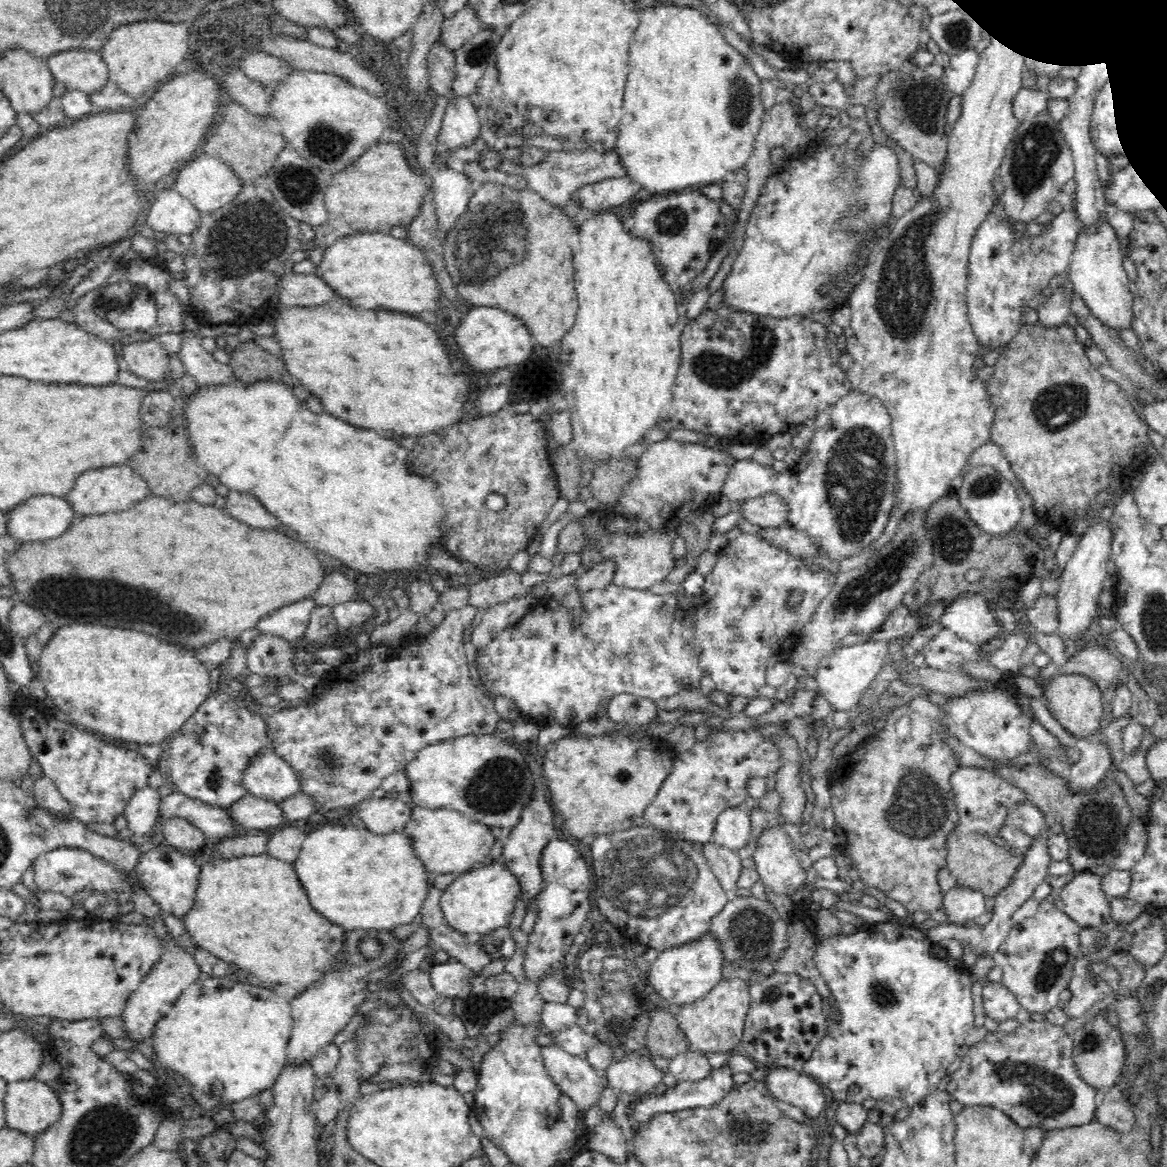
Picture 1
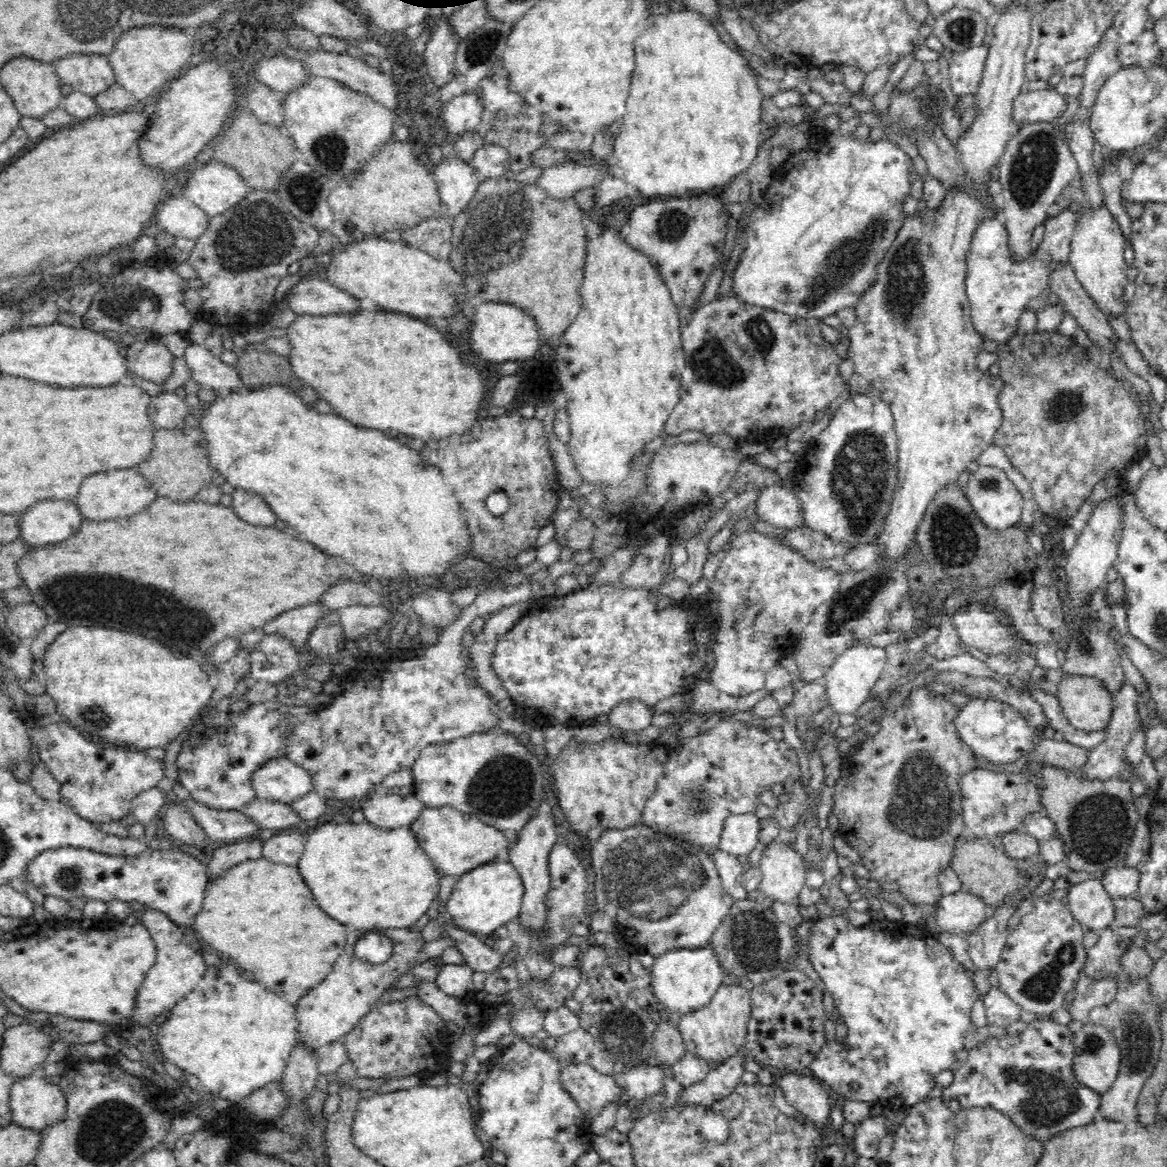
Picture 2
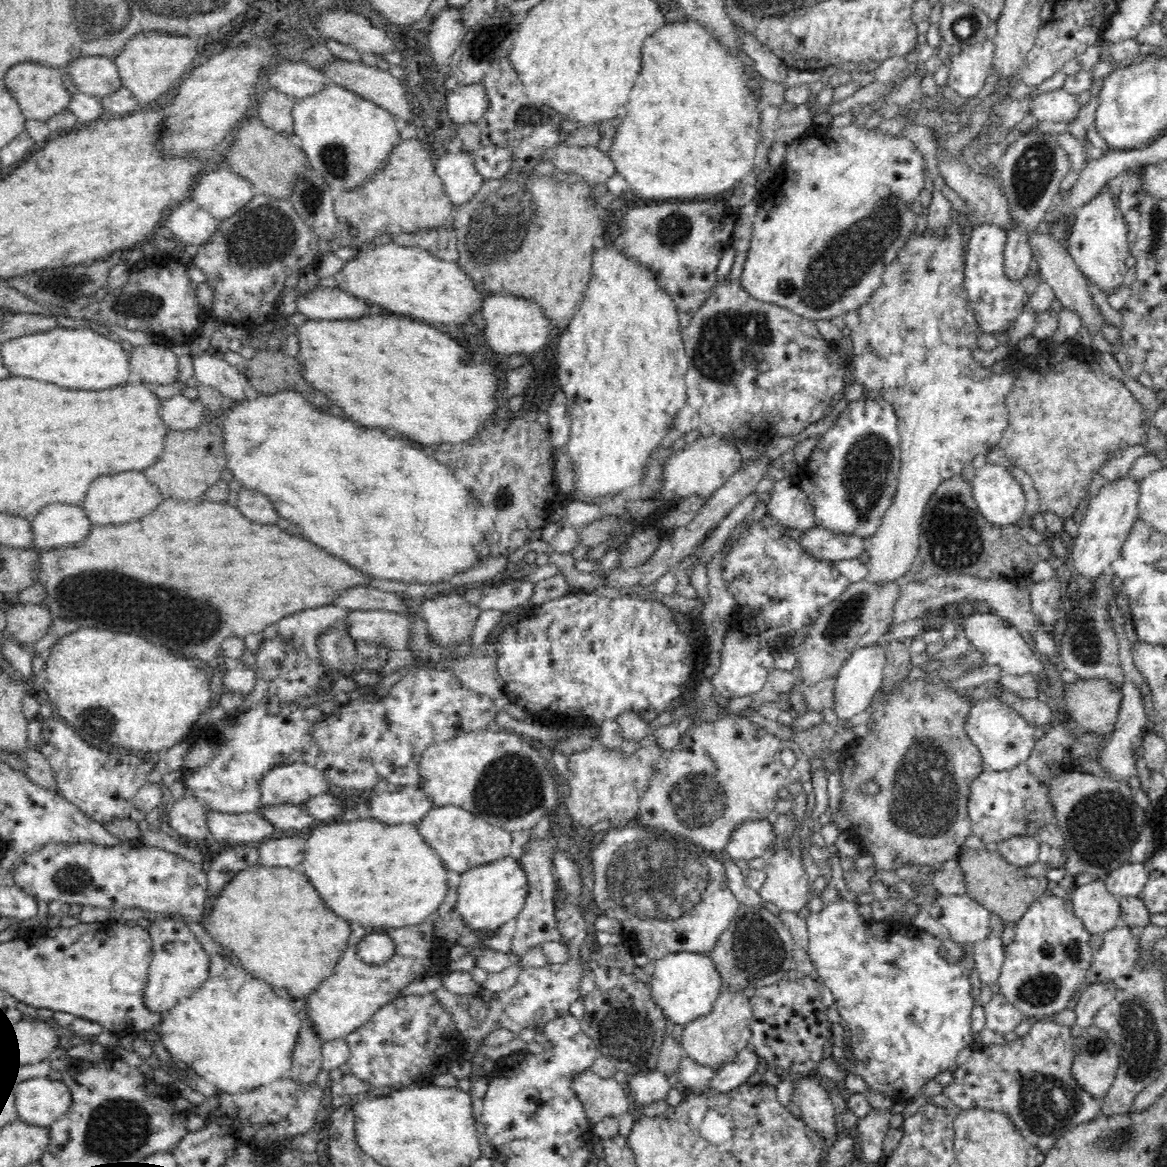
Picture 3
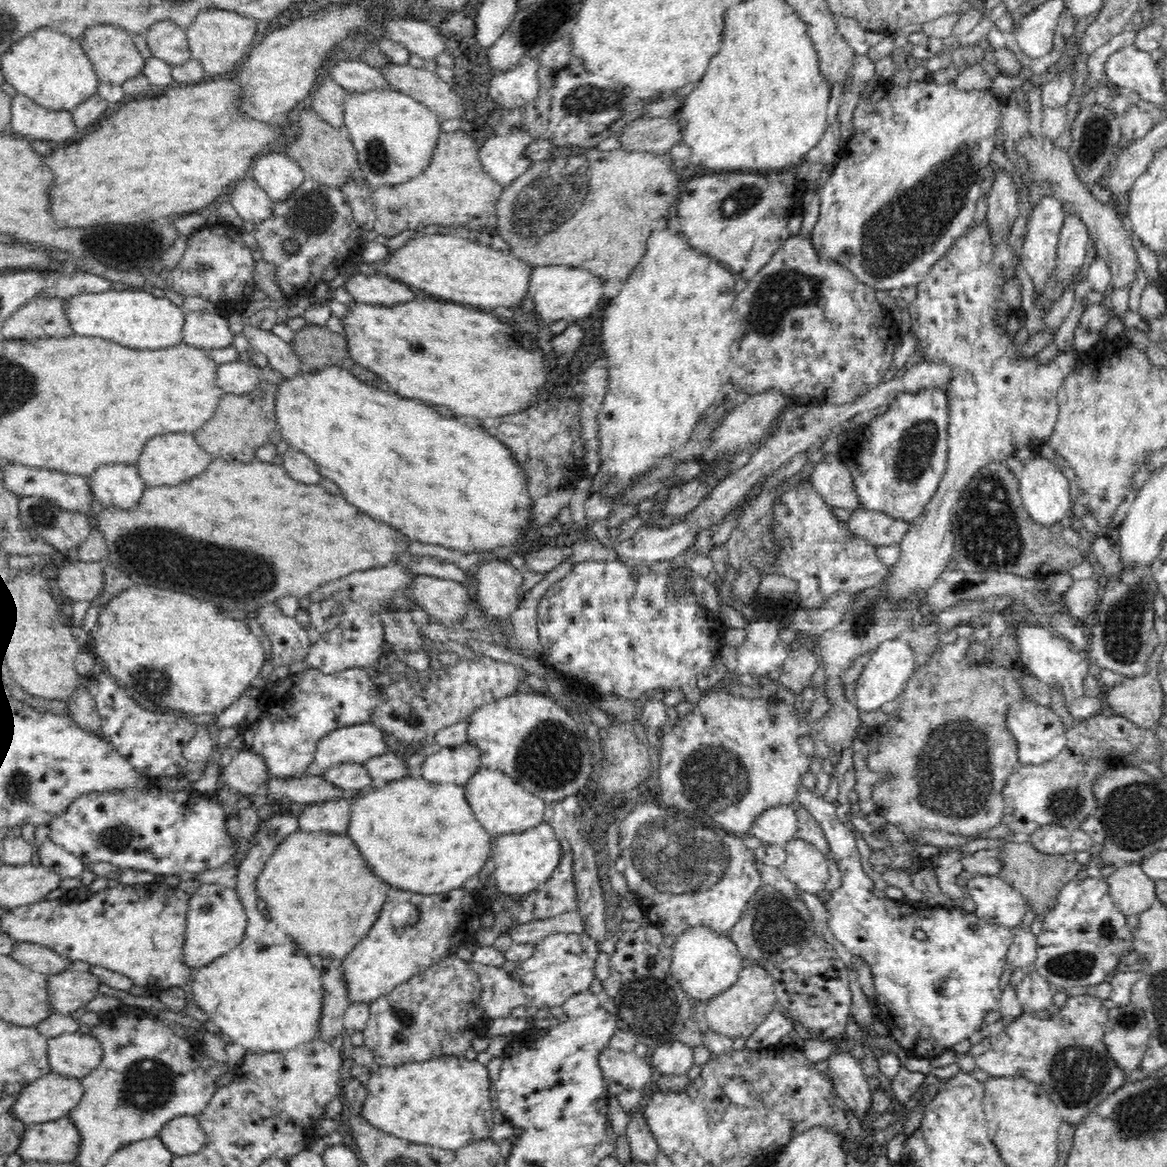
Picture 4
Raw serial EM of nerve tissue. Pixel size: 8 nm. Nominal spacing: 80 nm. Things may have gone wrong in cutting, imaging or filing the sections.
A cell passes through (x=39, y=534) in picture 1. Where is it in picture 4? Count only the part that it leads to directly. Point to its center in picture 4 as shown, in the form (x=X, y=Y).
(x=116, y=486)

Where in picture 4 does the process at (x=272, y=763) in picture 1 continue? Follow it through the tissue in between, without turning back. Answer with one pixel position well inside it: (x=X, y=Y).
(x=358, y=744)

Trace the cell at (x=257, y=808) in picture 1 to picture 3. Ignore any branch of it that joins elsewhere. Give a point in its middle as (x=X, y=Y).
(x=288, y=817)

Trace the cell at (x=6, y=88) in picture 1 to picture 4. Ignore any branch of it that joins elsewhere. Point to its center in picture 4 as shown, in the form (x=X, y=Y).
(x=115, y=55)

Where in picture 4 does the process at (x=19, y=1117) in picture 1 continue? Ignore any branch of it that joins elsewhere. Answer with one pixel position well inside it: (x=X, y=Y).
(x=73, y=1055)

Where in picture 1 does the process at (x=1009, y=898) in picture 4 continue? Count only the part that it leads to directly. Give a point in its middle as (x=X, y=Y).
(x=963, y=906)

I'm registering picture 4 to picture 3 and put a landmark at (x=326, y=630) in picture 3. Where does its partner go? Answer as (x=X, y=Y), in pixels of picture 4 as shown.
(x=372, y=590)

